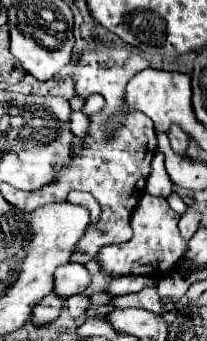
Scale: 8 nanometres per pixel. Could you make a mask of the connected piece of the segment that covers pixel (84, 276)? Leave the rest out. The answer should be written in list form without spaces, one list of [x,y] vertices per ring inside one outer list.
[[[67,262],[59,266],[55,272],[55,292],[63,298],[85,292],[89,284],[91,284],[91,272],[87,270],[85,264]]]

